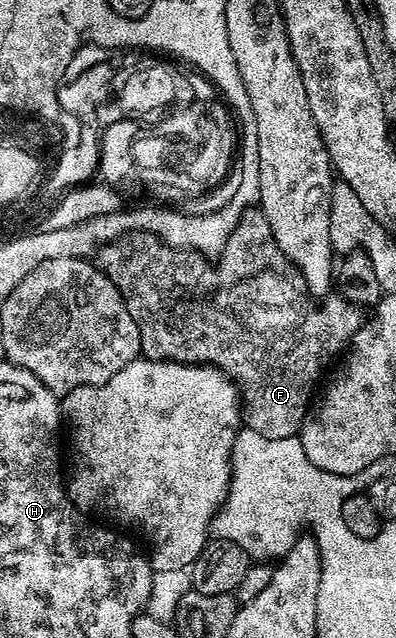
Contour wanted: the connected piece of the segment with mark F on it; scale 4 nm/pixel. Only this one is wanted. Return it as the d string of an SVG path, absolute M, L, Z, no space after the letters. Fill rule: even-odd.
M235 191L226 196L230 199L230 204L235 206L228 221L226 236L223 236L222 245L217 251L203 251L198 246L187 246L186 243L172 243L166 239L166 235L159 231L154 231L150 227L130 227L126 235L115 239L113 242L103 242L97 248L96 266L98 270L110 278L112 285L116 285L118 292L124 297L128 305L128 313L132 313L132 321L140 329L140 345L142 355L147 359L156 361L170 361L171 363L196 363L207 367L214 367L217 371L222 371L234 382L238 388L240 402L242 404L242 417L245 426L251 431L260 433L260 437L269 439L279 439L280 437L295 437L301 432L302 422L306 420L308 412L311 410L312 402L310 398L314 395L314 386L318 383L318 378L322 375L322 370L345 352L350 339L358 332L364 322L362 316L363 308L359 304L341 297L326 297L317 307L315 300L306 289L306 283L302 280L302 275L294 268L294 264L287 259L284 252L278 248L276 241L272 237L272 229L268 221L263 217L258 200L246 200L243 204L238 204L239 195Z

